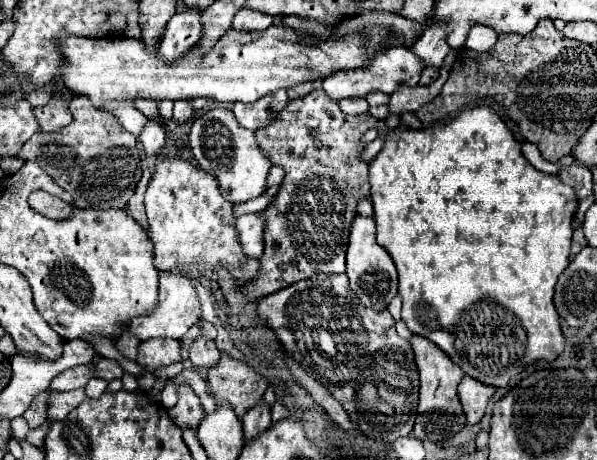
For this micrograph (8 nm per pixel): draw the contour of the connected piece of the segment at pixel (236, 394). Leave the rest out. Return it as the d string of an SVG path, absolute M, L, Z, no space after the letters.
M221 351L221 359L211 365L207 381L213 397L217 401L229 401L239 417L243 417L243 413L251 409L267 389L265 377L261 377L247 363L233 359L225 351Z

